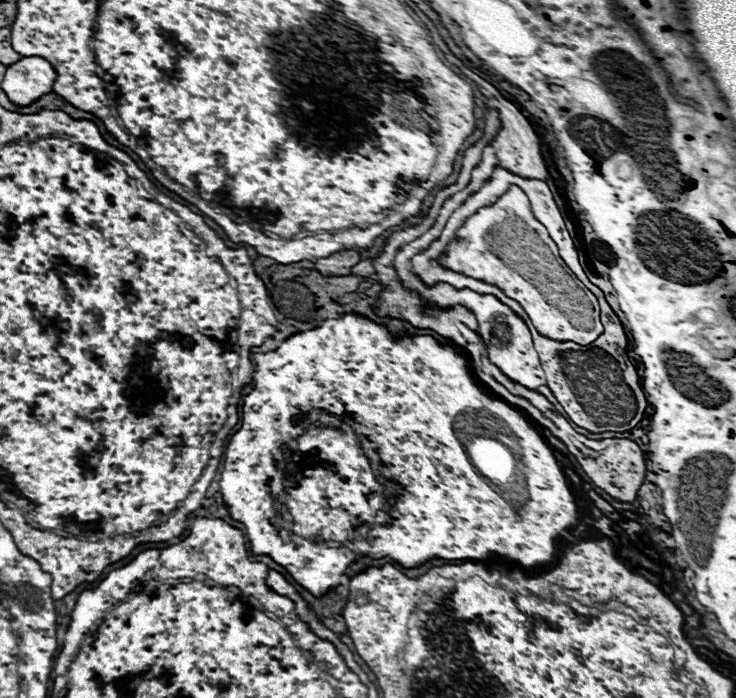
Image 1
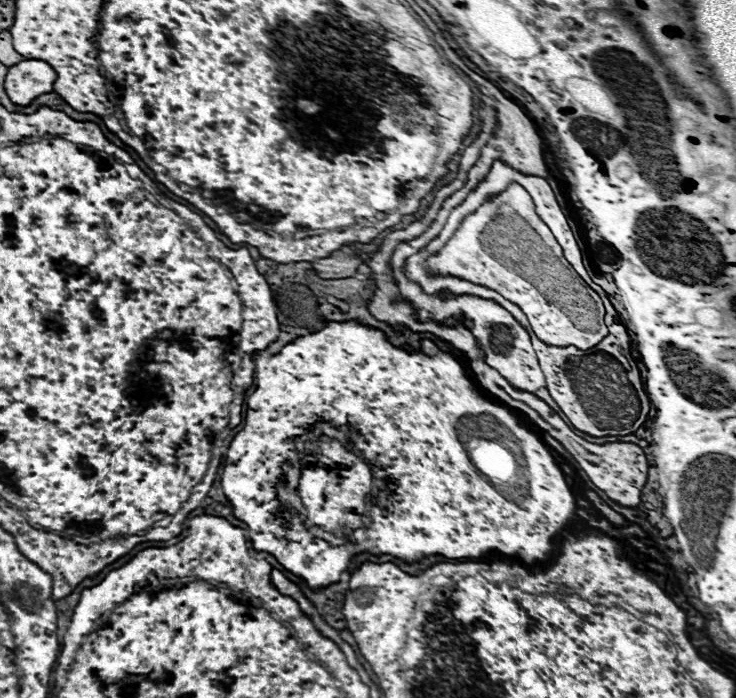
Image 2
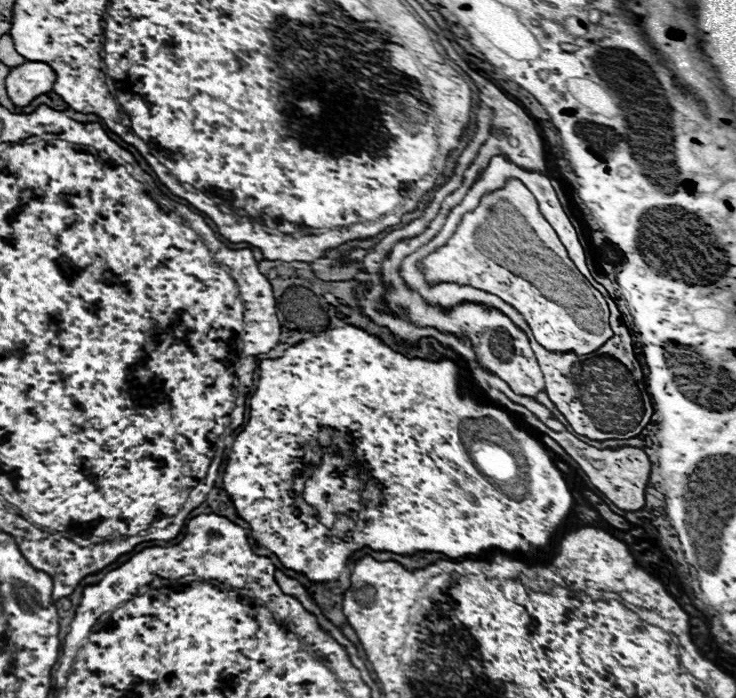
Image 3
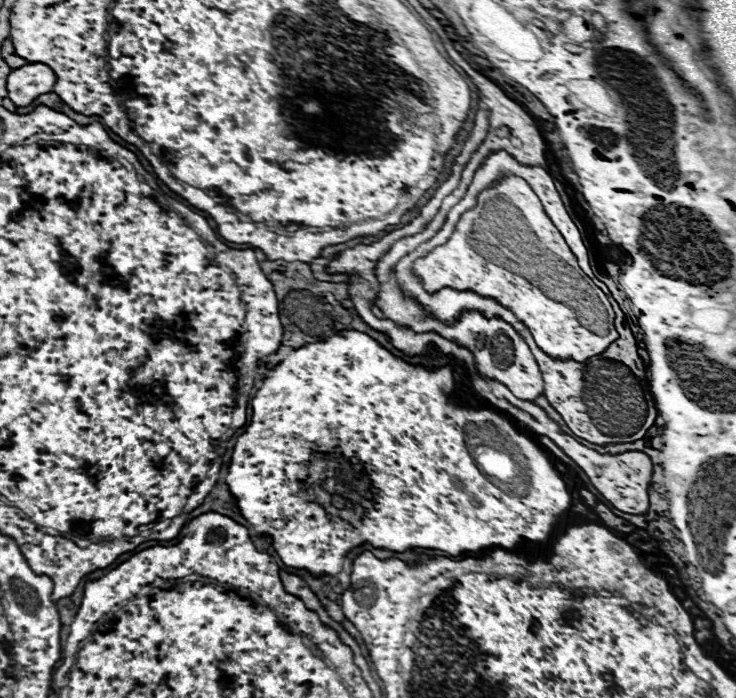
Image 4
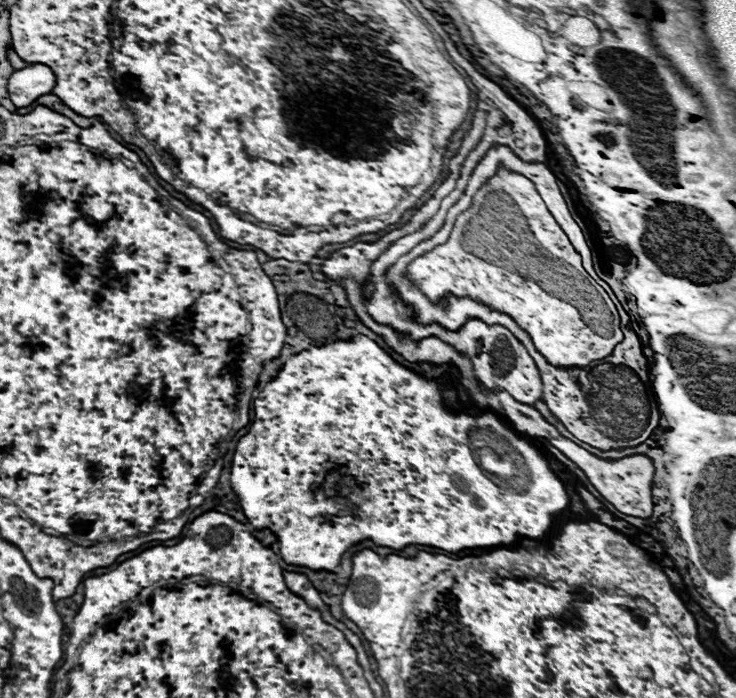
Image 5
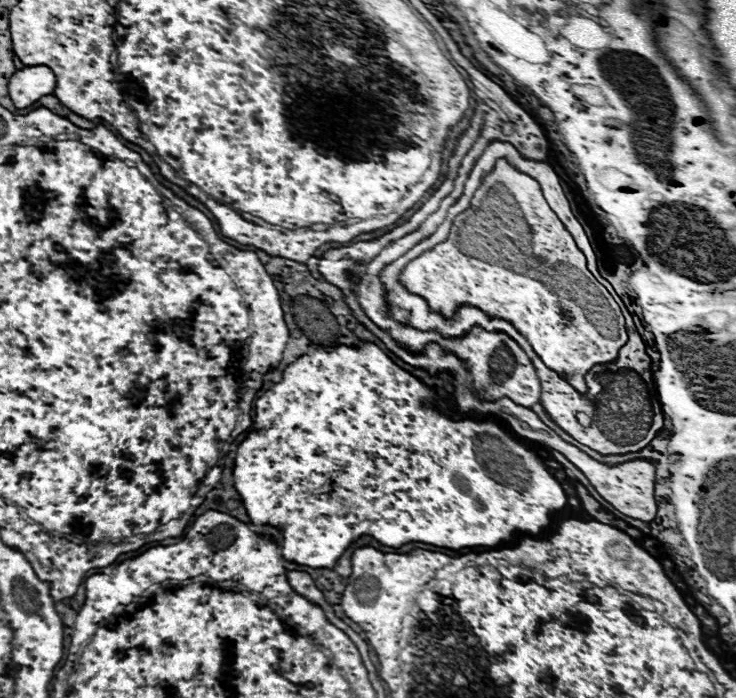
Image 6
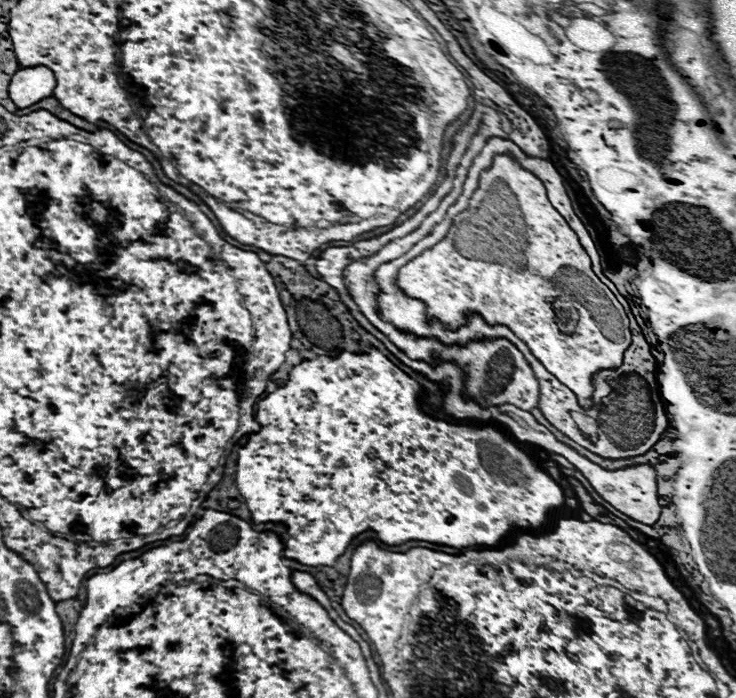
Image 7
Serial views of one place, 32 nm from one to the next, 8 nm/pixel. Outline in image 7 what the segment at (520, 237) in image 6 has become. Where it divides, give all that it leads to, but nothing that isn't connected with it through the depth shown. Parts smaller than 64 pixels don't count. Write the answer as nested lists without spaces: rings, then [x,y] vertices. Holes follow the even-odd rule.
[[[496,156],[492,168],[480,174],[480,184],[470,198],[468,210],[454,218],[448,236],[400,268],[396,284],[408,296],[420,298],[426,304],[428,316],[436,316],[450,328],[460,326],[468,310],[482,314],[488,324],[506,324],[530,346],[546,370],[570,386],[580,396],[580,404],[588,408],[592,406],[590,376],[598,368],[618,368],[622,364],[622,352],[630,342],[588,336],[590,312],[586,308],[570,296],[561,301],[535,273],[538,281],[526,278],[526,272],[532,274],[536,270],[544,278],[548,276],[546,272],[556,268],[570,268],[580,276],[594,276],[588,254],[578,244],[576,234],[550,206],[542,182],[522,170],[510,156]],[[460,250],[478,258],[466,258]]]

